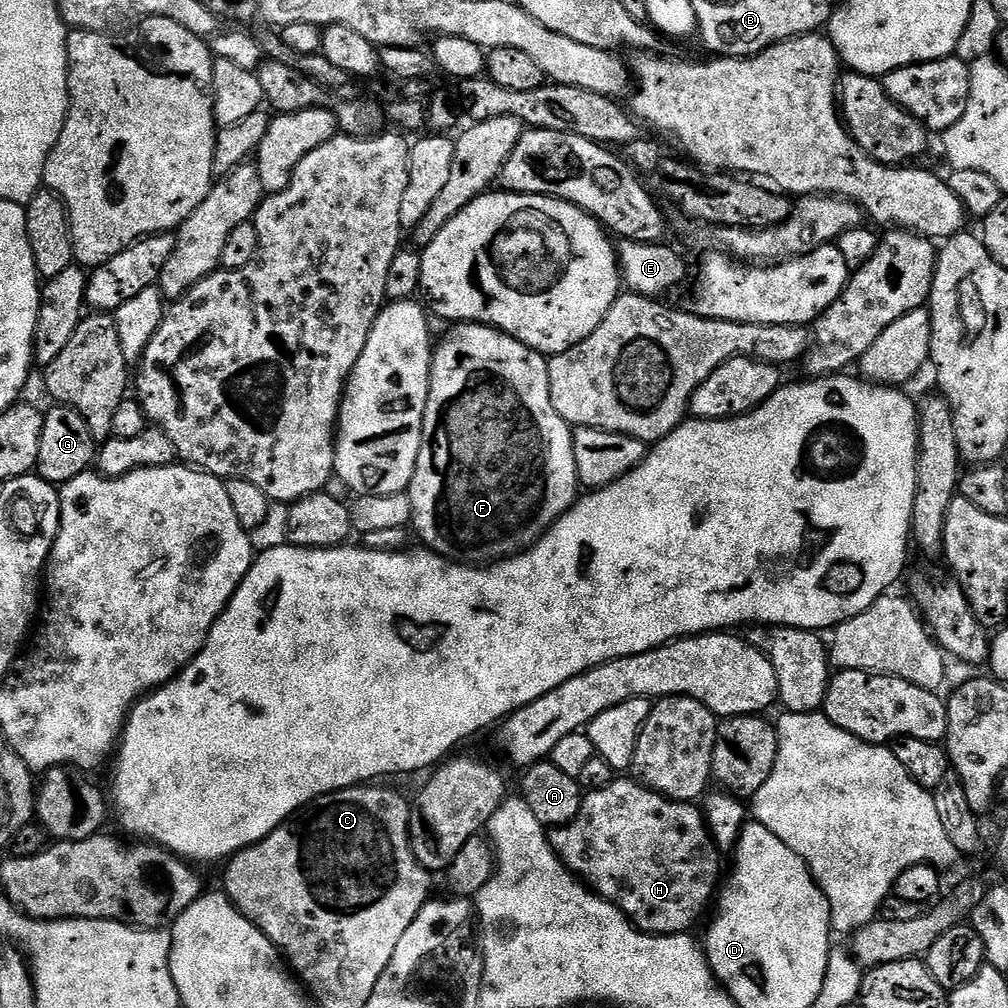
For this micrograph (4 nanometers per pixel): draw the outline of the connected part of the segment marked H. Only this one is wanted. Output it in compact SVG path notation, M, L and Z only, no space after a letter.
M617 778L610 782L610 786L606 786L602 790L594 790L587 793L577 816L569 824L562 824L559 828L551 829L550 839L552 841L552 849L556 851L558 858L576 877L587 884L589 889L594 890L597 896L601 896L603 900L608 900L616 908L619 908L641 932L650 932L654 936L678 936L687 933L695 926L696 919L707 910L708 903L710 903L710 908L714 897L717 895L718 885L721 883L721 849L717 848L716 841L709 834L708 823L704 820L704 813L695 803L672 800L669 796L663 796L654 790L650 790L645 784L640 783L635 778L627 779Z

